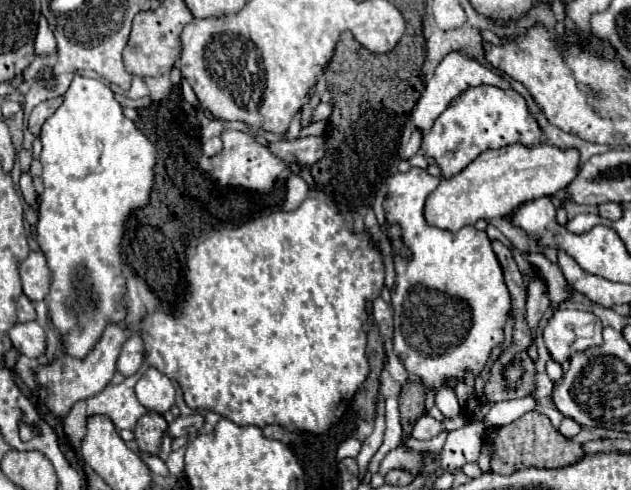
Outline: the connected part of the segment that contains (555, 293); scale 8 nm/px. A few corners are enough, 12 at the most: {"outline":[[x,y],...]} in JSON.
{"outline":[[542,253],[528,255],[530,265],[538,267],[548,281],[552,305],[566,301],[566,279],[558,265]]}

